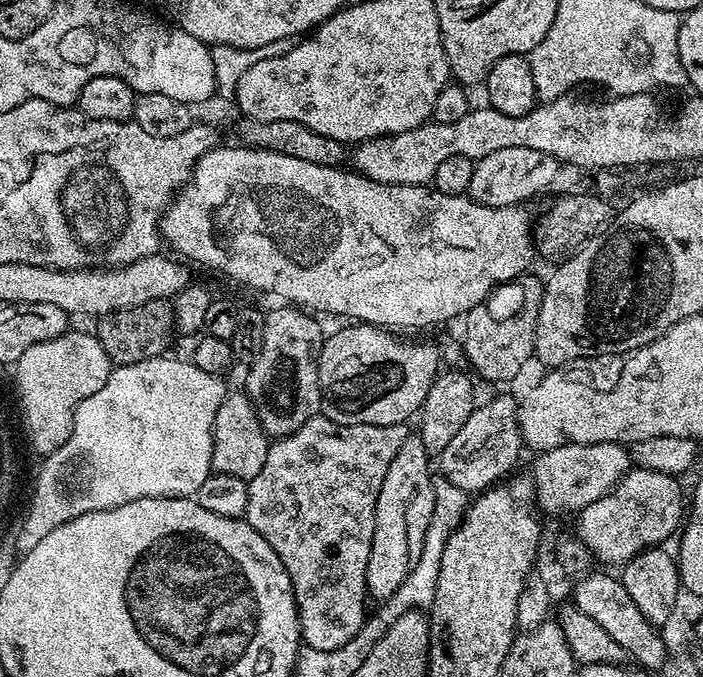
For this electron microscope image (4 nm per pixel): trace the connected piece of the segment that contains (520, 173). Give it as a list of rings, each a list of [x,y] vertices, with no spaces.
[[[513,146],[507,150],[494,150],[475,161],[474,175],[468,191],[469,199],[487,208],[505,208],[519,205],[524,200],[552,185],[558,176],[560,163],[552,155],[540,150],[526,150],[526,146]]]

